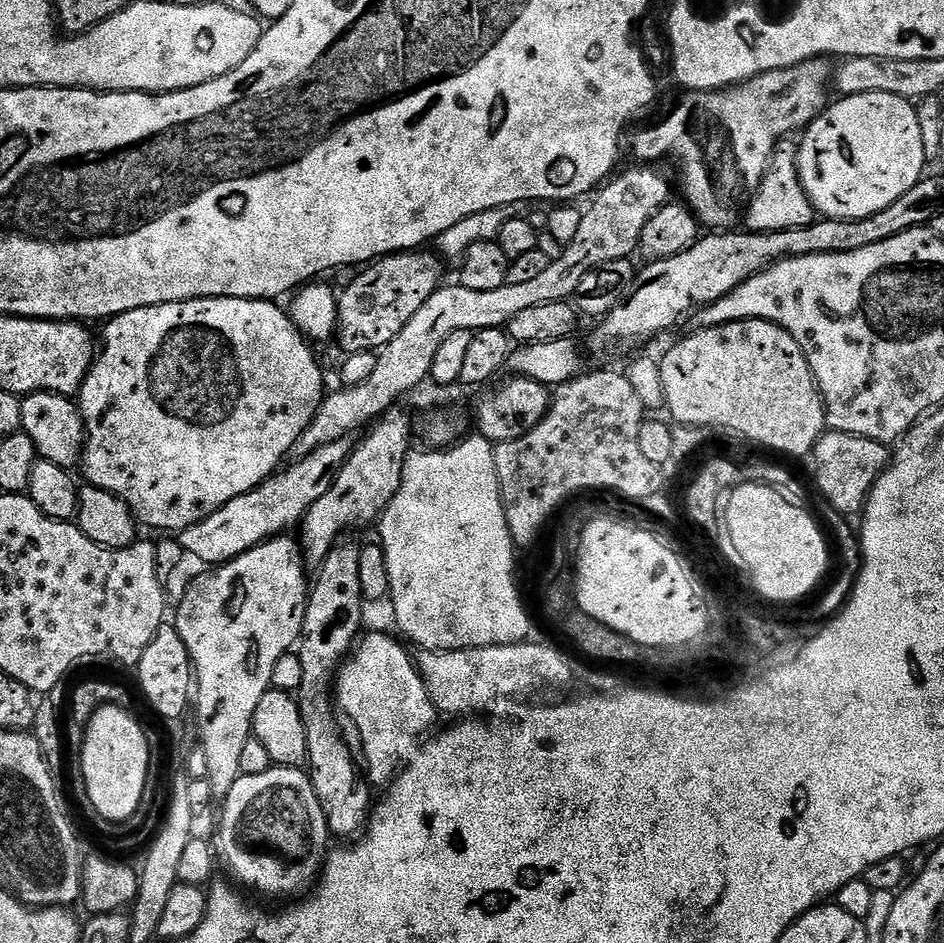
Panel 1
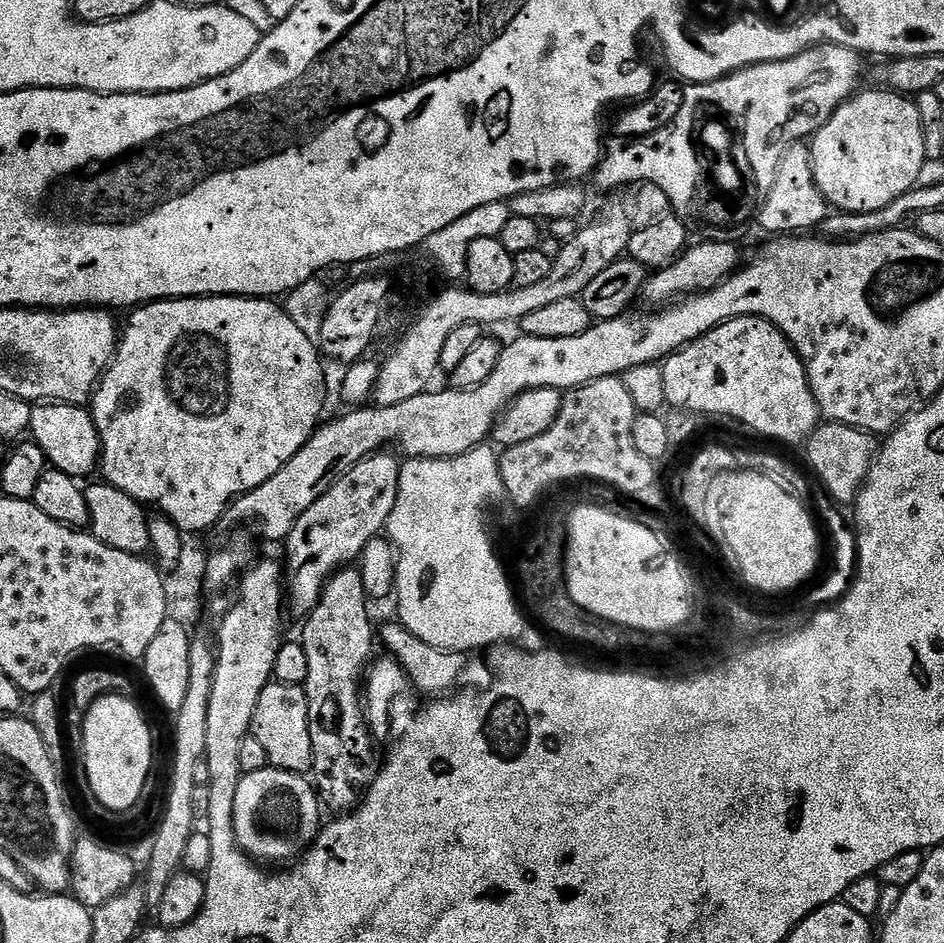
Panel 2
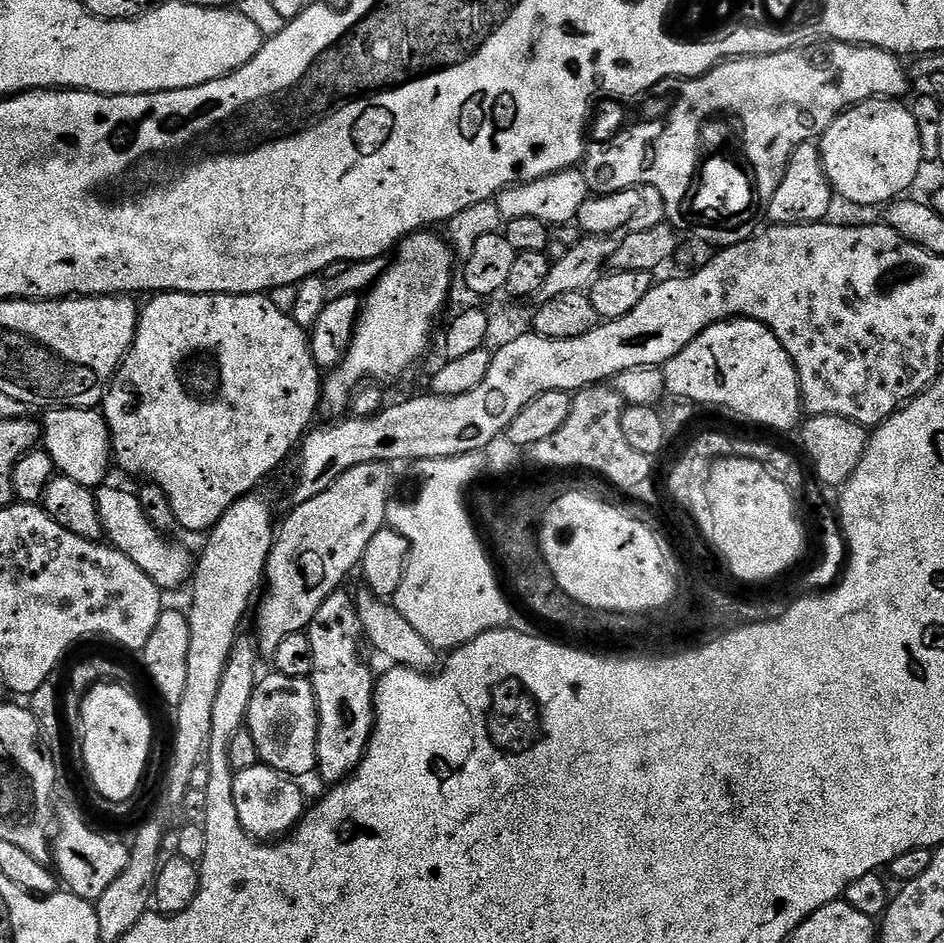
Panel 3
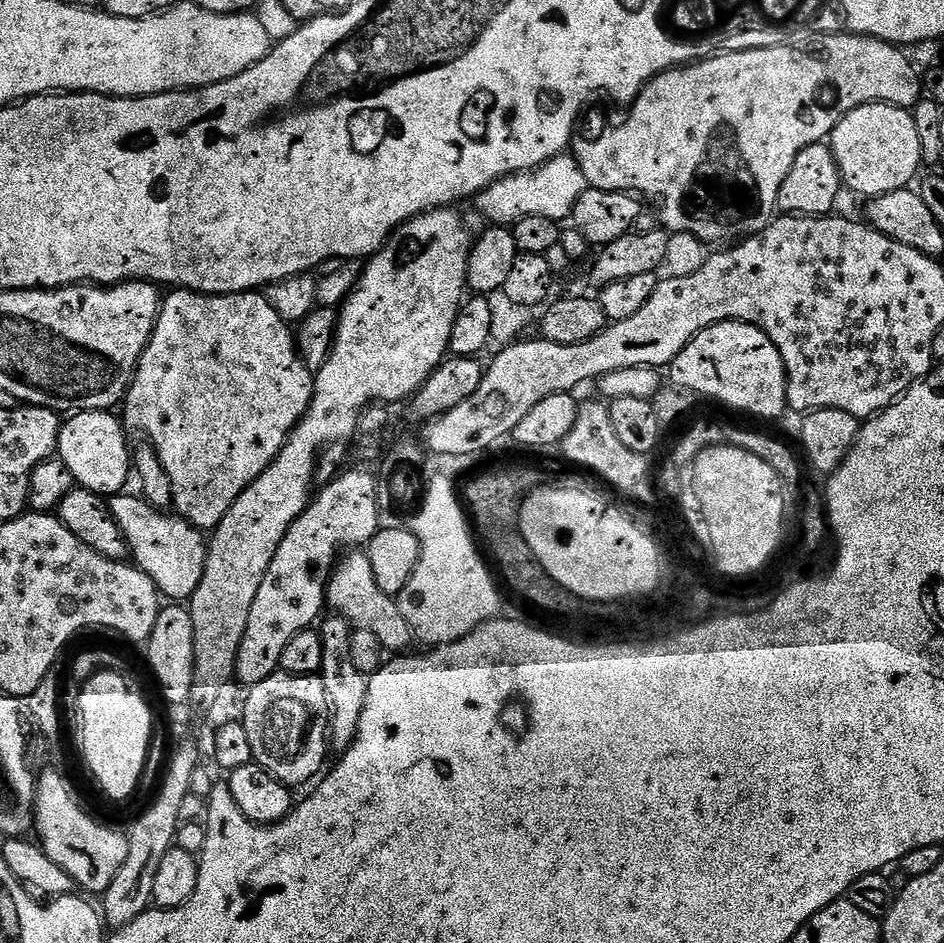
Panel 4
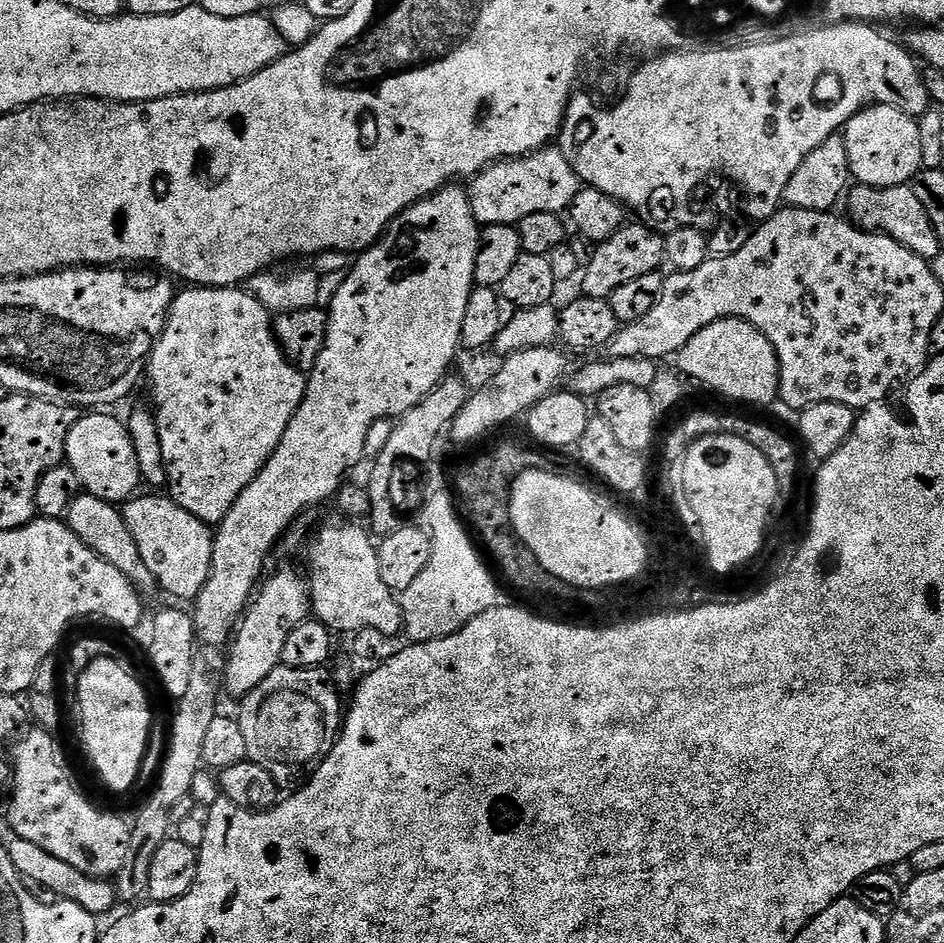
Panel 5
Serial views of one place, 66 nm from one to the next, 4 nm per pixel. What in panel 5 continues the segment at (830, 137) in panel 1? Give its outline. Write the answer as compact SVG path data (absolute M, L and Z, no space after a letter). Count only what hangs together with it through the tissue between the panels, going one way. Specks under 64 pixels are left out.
M874 104L851 116L842 129L851 179L871 188L893 188L912 181L922 162L916 121L917 117L906 115L893 104Z

